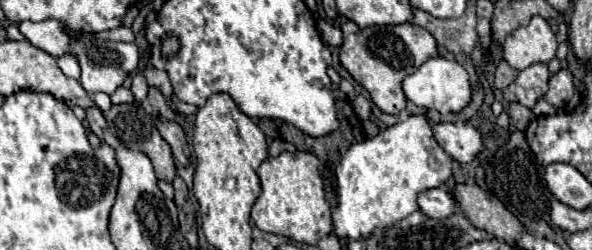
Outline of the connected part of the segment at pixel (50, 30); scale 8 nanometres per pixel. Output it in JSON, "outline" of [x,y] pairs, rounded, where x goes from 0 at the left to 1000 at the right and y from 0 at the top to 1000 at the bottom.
{"outline":[[[73,80],[73,88],[35,88],[32,96],[35,136],[63,192],[76,200],[79,216],[103,232],[106,216],[123,216],[133,240],[137,264],[137,344],[147,368],[177,368],[191,376],[211,320],[215,296],[221,296],[235,256],[235,192],[228,176],[211,168],[188,168],[188,160],[167,160],[154,128],[137,136],[117,136],[113,104],[100,80]]]}

